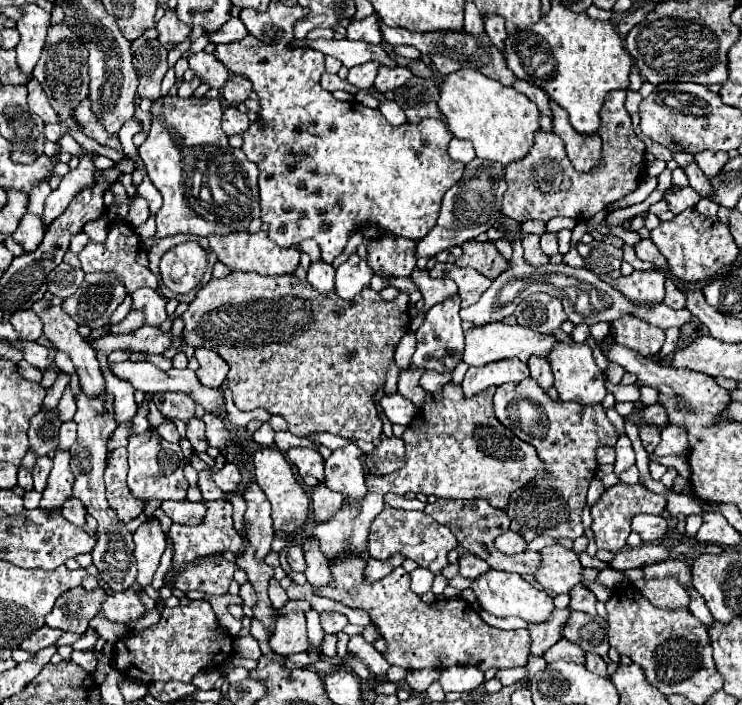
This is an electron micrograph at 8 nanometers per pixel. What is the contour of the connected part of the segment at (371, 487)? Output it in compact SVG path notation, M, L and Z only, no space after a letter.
M448 381L440 391L426 393L424 405L402 435L406 445L404 469L382 477L368 475L368 491L360 503L344 501L332 519L314 527L312 535L318 539L324 557L334 559L346 547L366 553L372 519L382 511L382 501L388 491L398 495L412 491L444 499L484 497L492 507L504 509L512 491L526 485L534 475L544 473L544 463L538 459L536 449L518 439L496 419L492 409L494 391L496 387L488 387L480 395L464 397L462 387Z

